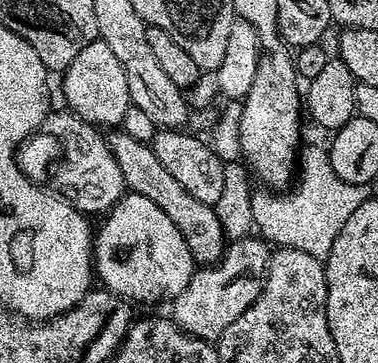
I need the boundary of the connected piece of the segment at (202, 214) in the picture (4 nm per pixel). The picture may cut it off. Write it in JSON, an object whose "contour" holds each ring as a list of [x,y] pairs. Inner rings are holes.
{"contour":[[[121,129],[111,130],[108,142],[112,149],[112,157],[116,157],[116,165],[120,165],[120,173],[124,173],[127,188],[135,195],[148,197],[148,201],[158,206],[171,219],[172,225],[180,229],[188,245],[188,253],[192,253],[195,264],[209,265],[218,262],[228,246],[228,240],[213,206],[192,197],[192,193],[188,193],[188,189],[184,189],[184,185],[180,185],[180,181],[176,181],[176,177],[172,177],[172,173],[164,169],[164,165],[160,165],[150,143],[136,141]]]}

